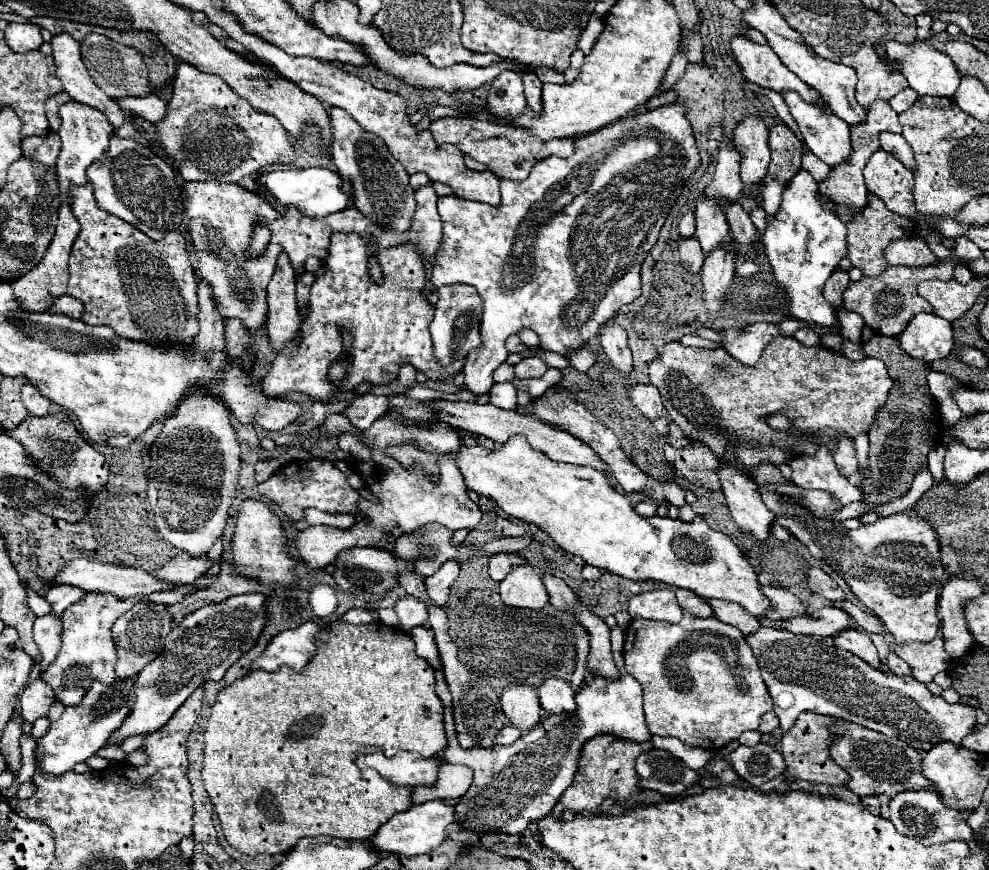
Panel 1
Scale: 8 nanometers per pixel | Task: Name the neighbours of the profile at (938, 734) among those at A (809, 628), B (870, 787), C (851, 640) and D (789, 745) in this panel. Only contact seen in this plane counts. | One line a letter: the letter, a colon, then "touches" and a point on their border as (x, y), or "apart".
A: touches (803, 634)
B: touches (878, 732)
C: touches (857, 656)
D: touches (811, 712)

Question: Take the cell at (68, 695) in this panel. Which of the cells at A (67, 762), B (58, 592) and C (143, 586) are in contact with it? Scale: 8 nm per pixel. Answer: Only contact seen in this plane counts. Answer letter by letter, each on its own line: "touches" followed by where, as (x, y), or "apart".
A: touches (89, 689)
B: touches (72, 604)
C: touches (130, 596)

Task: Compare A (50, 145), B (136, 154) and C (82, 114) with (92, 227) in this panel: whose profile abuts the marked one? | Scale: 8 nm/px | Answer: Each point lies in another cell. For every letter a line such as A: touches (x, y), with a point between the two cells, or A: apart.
A: apart
B: touches (125, 220)
C: touches (72, 186)

